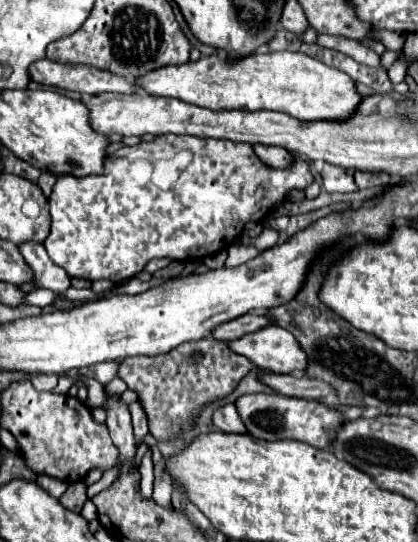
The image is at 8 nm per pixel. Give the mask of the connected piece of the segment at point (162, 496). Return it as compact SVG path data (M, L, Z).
M155 478L155 490L153 490L153 500L163 506L163 508L169 508L173 510L173 504L171 504L171 482L169 478Z

